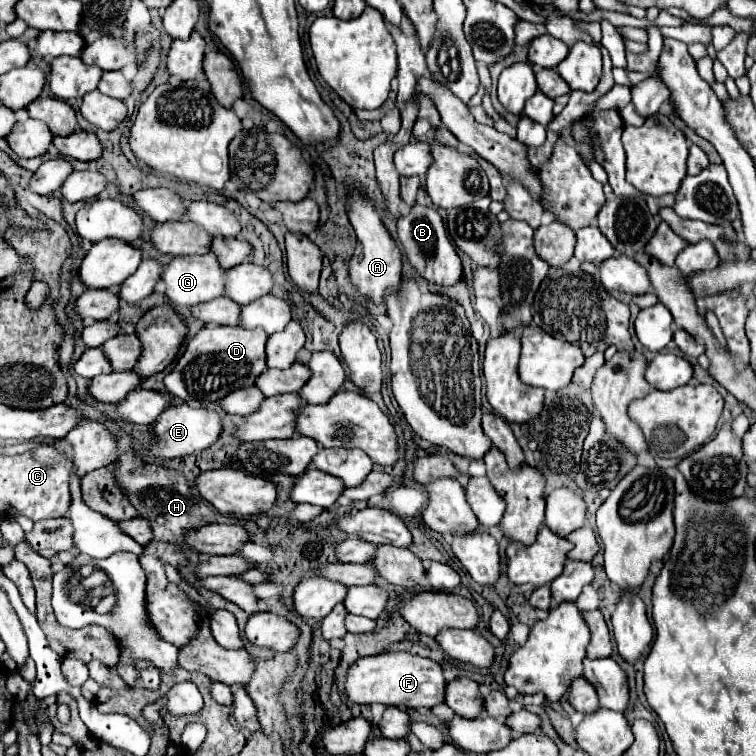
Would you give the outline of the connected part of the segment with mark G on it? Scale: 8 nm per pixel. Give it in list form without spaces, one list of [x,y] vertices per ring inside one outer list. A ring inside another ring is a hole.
[[[213,253],[207,255],[189,255],[189,257],[173,257],[169,265],[165,265],[161,273],[161,283],[165,285],[165,297],[173,307],[191,307],[203,301],[211,301],[223,295],[223,275],[225,269],[219,267]]]

